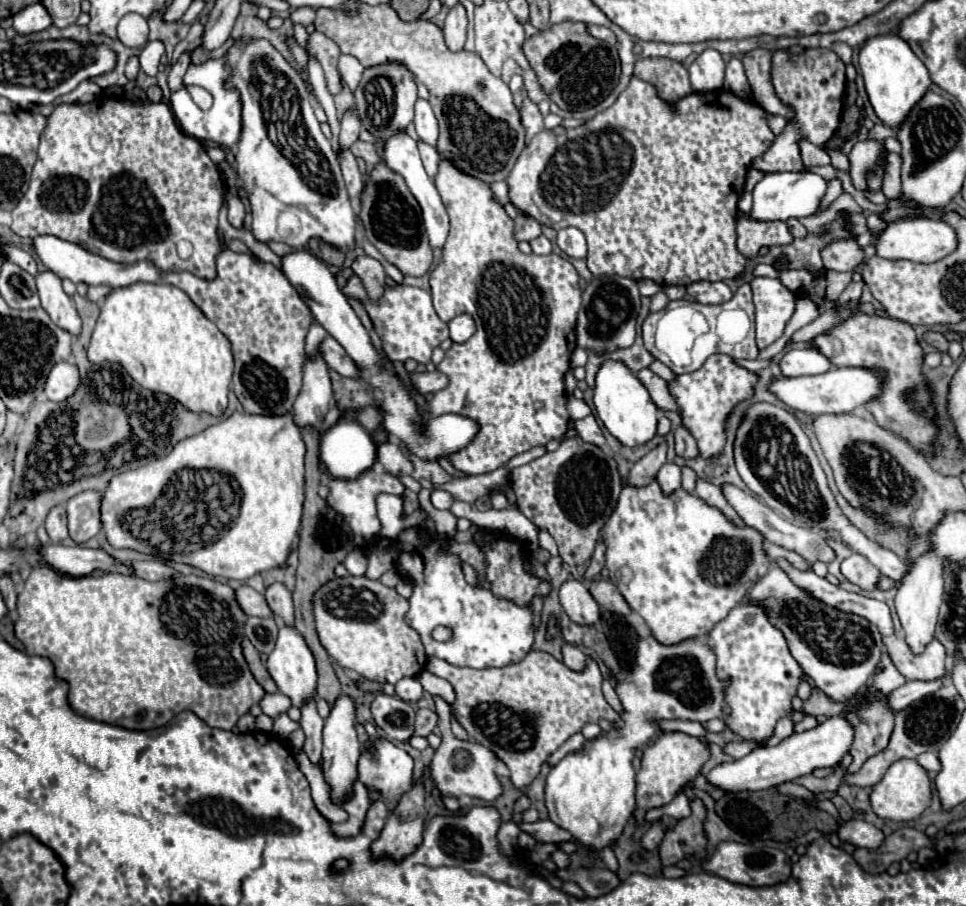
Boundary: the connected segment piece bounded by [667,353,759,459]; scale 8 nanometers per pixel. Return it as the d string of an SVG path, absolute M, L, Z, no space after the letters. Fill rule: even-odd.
M715 353L697 371L675 375L675 379L667 381L669 391L677 401L681 425L695 437L699 455L703 459L713 459L723 453L723 447L727 443L727 431L725 431L727 417L741 401L751 399L755 395L757 379L759 379L757 373L737 365L733 357Z

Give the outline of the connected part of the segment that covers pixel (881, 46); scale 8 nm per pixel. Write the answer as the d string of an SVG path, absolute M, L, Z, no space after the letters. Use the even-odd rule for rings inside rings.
M879 35L865 41L859 53L859 67L865 79L869 101L877 117L883 121L885 127L899 131L905 119L909 117L911 109L923 99L923 95L931 87L931 77L925 65L917 59L911 47L905 41L901 41L897 35Z

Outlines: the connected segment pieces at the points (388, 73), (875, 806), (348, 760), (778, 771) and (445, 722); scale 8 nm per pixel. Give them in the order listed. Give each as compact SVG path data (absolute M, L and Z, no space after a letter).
M385 63L367 67L359 89L353 93L357 113L363 121L363 127L375 137L389 137L397 129L405 129L413 121L413 107L417 101L417 81L415 75L401 63Z
M901 759L889 767L885 777L871 791L871 809L877 817L889 821L913 821L917 819L931 801L931 779L923 767L917 765L915 759Z
M341 695L333 705L331 715L325 719L323 765L321 765L325 783L331 789L331 801L339 807L355 795L353 787L355 787L355 781L357 781L357 761L359 761L359 757L361 757L361 743L359 743L357 733L355 733L355 707L353 707L351 697Z
M843 713L833 715L825 723L817 725L815 729L793 733L791 737L783 739L779 745L761 747L761 749L751 751L743 759L717 765L715 769L709 771L707 779L709 783L725 791L763 791L769 787L777 787L785 781L793 781L797 777L811 775L815 769L835 767L851 751L853 735L855 735L855 729L847 721L847 717Z
M433 695L433 703L435 703L435 713L439 717L439 727L441 727L441 745L439 749L435 751L433 759L431 759L431 779L435 781L439 793L443 797L463 797L463 795L469 795L469 797L475 797L475 799L483 799L483 801L493 801L495 797L499 797L501 793L501 785L495 777L495 765L497 765L497 757L495 753L491 753L489 749L485 749L483 745L477 745L475 741L459 741L453 737L451 733L451 707L449 703L439 697L439 695Z

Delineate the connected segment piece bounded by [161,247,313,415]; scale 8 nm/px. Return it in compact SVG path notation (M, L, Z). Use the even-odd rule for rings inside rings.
M225 247L217 255L217 275L213 279L203 279L189 271L161 273L161 279L185 291L229 339L235 357L233 391L245 411L257 415L291 411L301 389L305 335L313 317L299 293L285 281L285 275L273 263L255 261Z

